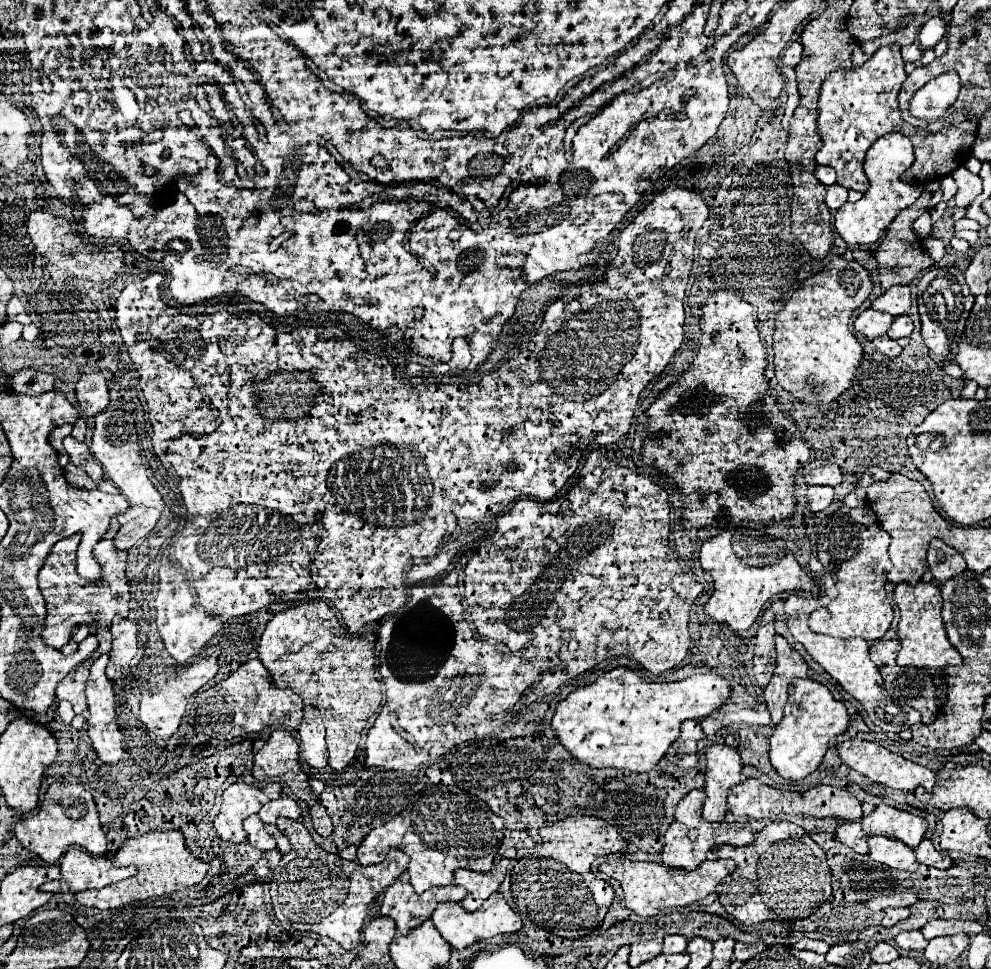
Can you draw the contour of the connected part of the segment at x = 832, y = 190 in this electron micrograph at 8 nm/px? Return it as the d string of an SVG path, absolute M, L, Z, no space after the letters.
M833 184L827 188L827 196L825 196L825 204L829 206L829 210L837 210L847 202L847 190L841 184Z

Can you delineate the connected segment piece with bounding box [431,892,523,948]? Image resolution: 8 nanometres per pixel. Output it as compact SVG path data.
M495 892L495 896L489 896L483 902L483 906L475 912L467 912L461 904L453 904L453 902L439 904L431 916L431 922L453 948L467 948L473 942L489 940L497 934L513 934L513 932L519 932L523 926L521 918L511 910L511 906L505 902L505 898L499 892Z

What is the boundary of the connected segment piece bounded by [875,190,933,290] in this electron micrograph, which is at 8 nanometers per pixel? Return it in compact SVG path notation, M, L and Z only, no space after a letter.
M923 190L923 194L919 196L919 200L915 204L911 204L909 208L905 208L903 212L897 214L897 218L893 220L893 224L889 226L889 230L887 230L887 234L883 238L883 244L879 244L879 248L875 252L875 258L879 262L879 272L883 274L883 278L881 278L881 288L883 290L887 290L887 288L891 288L895 284L909 284L911 280L915 280L919 276L919 272L927 270L933 264L933 260L923 252L923 242L919 240L919 236L911 228L911 224L923 212L927 212L927 206L929 206L931 198L933 198L933 192Z

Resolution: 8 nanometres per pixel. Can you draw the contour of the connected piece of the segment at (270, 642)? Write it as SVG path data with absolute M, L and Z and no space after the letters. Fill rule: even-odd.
M311 600L271 618L261 642L259 660L279 688L291 686L305 704L321 712L327 728L329 766L343 770L355 756L367 720L381 704L381 682L375 656L375 624L351 634L339 612L323 600Z

